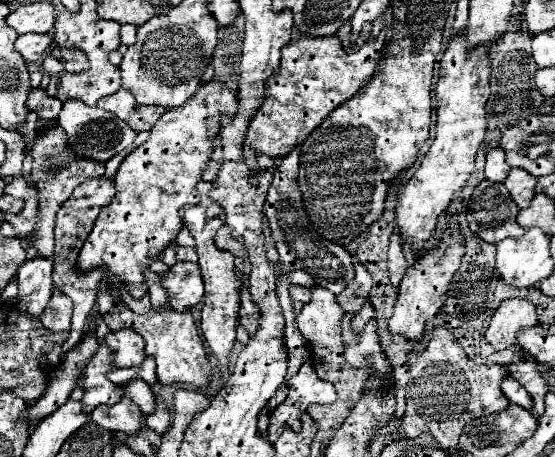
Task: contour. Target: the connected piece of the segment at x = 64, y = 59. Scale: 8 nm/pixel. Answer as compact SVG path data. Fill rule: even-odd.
M52 46L50 54L54 58L58 58L64 66L66 72L80 72L80 70L88 70L88 58L82 50L78 48L60 48L60 46Z

